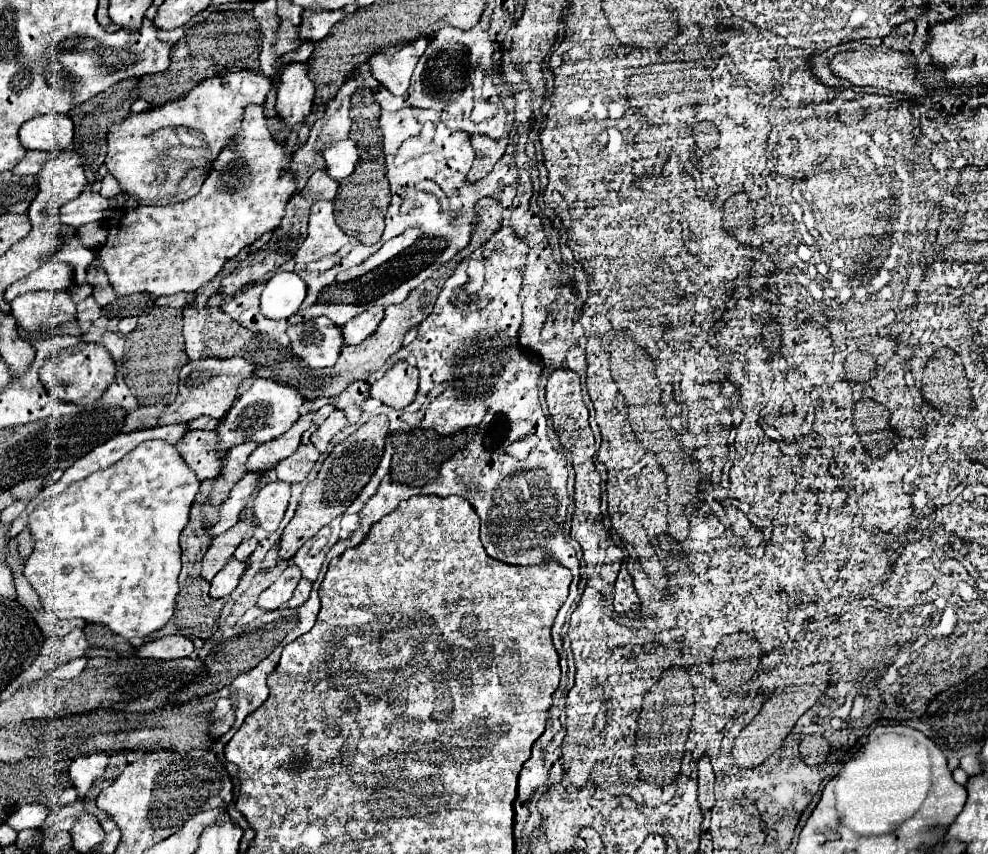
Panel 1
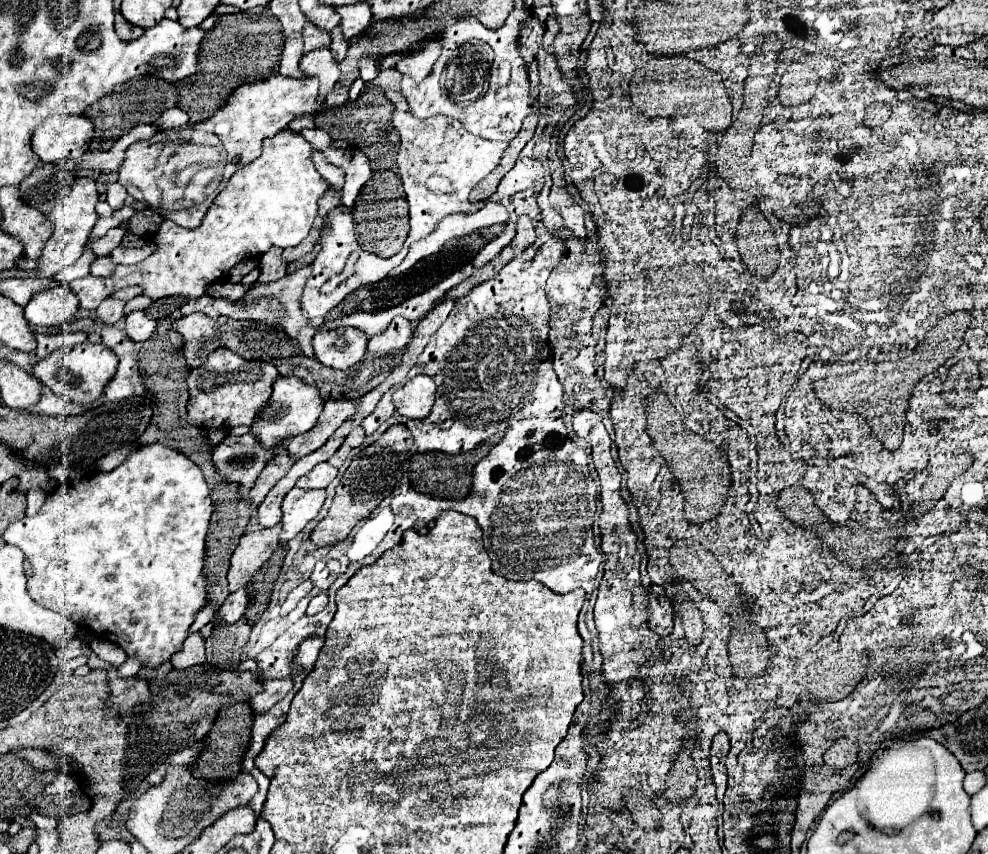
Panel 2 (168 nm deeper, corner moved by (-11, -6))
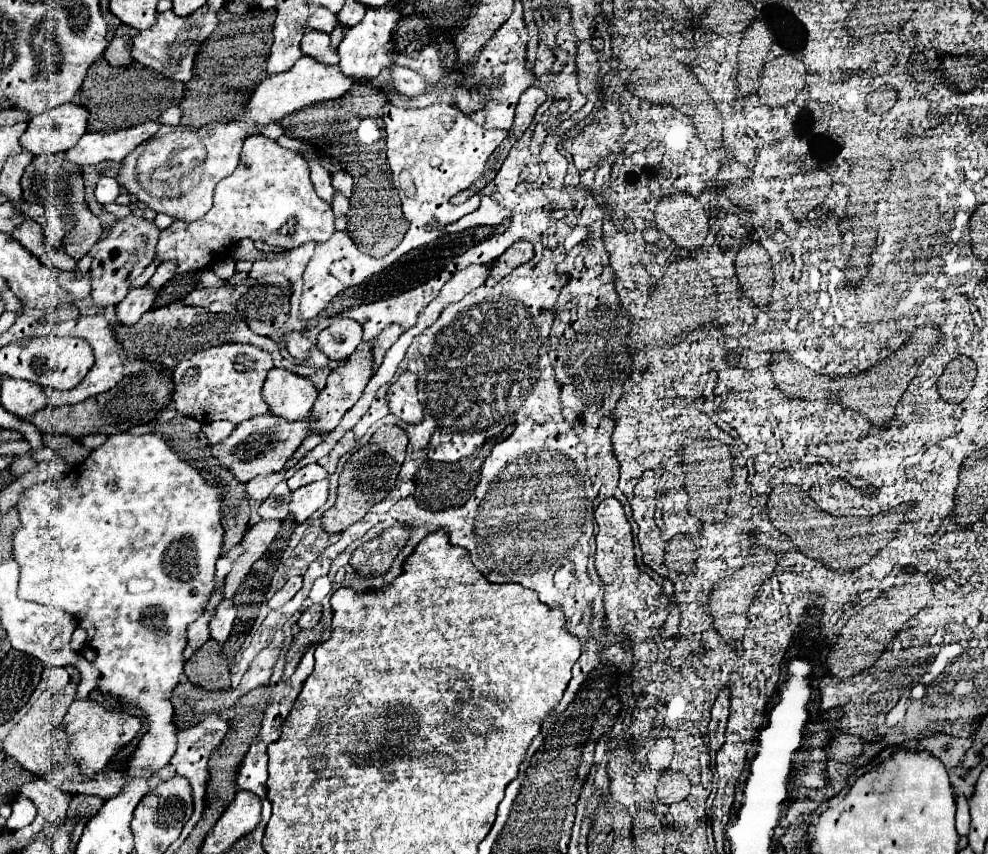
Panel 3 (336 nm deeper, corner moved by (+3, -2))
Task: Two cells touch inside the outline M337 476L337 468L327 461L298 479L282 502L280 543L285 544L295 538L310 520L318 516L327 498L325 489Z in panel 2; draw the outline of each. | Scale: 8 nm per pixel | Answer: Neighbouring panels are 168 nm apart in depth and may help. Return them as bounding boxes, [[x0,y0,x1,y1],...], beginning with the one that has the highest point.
[[295,462,338,490],[279,487,327,544]]

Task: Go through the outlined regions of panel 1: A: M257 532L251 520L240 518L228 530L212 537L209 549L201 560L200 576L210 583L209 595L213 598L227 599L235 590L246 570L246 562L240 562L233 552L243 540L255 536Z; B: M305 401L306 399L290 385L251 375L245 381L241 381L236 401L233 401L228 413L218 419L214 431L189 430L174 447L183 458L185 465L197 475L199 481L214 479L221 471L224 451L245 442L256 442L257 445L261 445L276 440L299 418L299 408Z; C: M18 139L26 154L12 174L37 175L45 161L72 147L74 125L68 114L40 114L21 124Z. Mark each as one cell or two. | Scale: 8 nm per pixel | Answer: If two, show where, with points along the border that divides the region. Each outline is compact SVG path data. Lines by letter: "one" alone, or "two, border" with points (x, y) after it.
A: two, border (233, 556), (214, 575), (210, 583)
B: two, border (214, 430), (215, 448), (223, 451)
C: two, border (26, 151), (46, 150), (54, 153)

